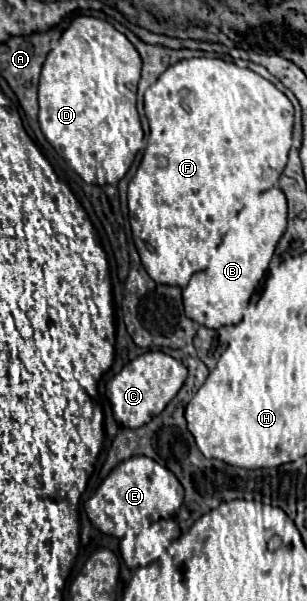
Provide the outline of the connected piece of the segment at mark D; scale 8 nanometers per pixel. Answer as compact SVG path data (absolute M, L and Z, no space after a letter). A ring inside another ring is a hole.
M92 16L74 18L56 48L46 56L37 91L40 104L38 122L52 148L88 184L118 184L128 172L136 152L144 146L144 132L136 112L136 86L140 80L140 68L142 60L138 58L134 46L130 46L130 40L112 24Z

